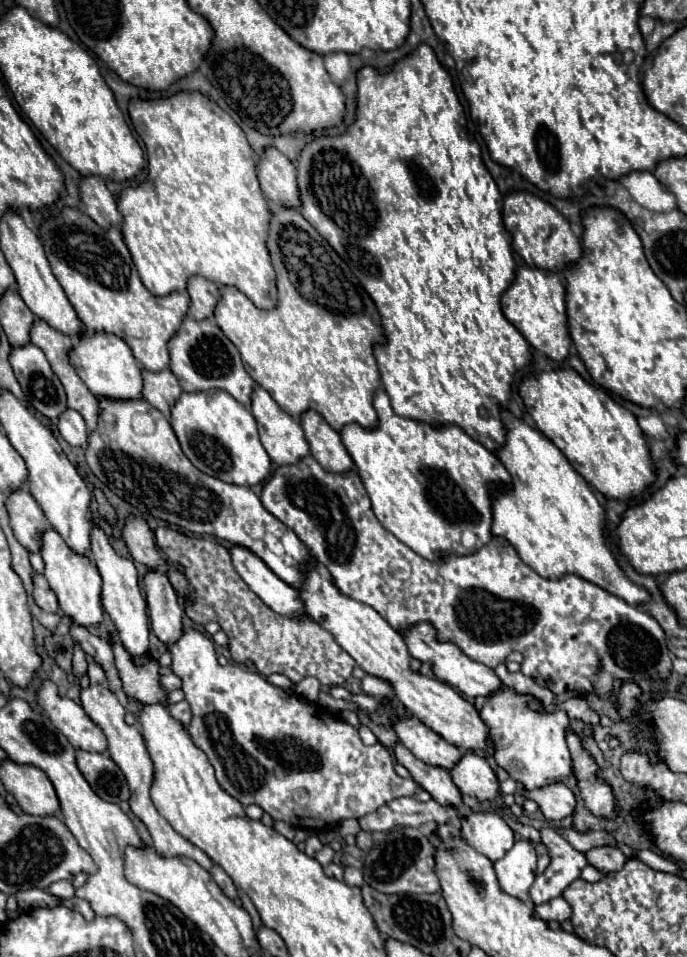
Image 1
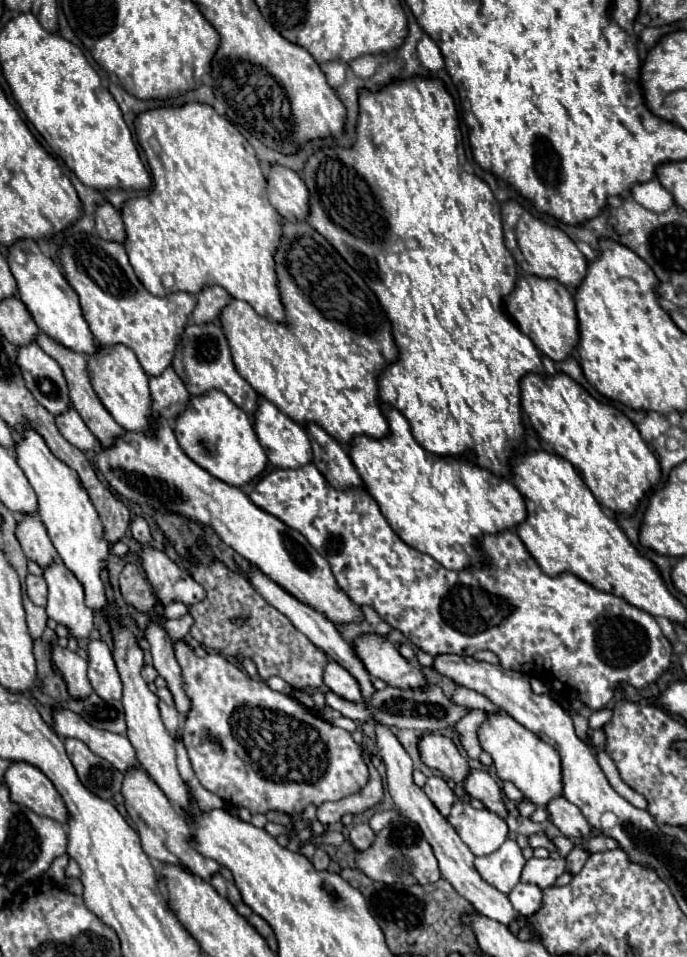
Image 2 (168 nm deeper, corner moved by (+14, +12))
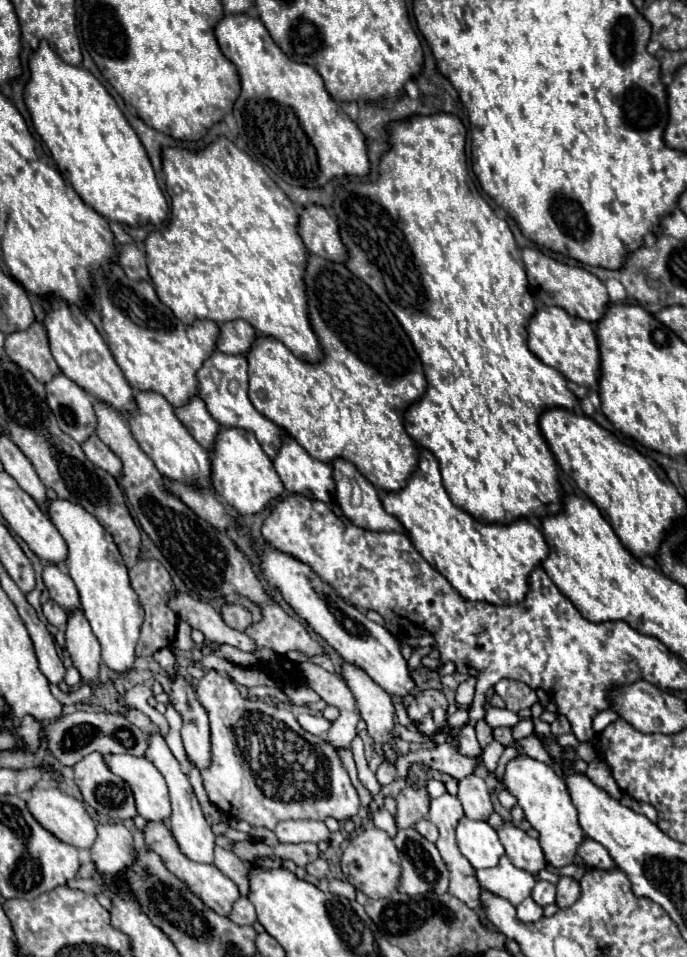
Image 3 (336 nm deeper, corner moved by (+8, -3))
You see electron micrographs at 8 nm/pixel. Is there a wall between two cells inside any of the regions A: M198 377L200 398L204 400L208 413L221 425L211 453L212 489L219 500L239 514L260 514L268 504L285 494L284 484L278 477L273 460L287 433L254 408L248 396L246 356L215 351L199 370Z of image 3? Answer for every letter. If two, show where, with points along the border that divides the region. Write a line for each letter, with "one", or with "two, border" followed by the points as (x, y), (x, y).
A: two, border (221, 427), (238, 427), (249, 431), (255, 437), (261, 449), (272, 460)

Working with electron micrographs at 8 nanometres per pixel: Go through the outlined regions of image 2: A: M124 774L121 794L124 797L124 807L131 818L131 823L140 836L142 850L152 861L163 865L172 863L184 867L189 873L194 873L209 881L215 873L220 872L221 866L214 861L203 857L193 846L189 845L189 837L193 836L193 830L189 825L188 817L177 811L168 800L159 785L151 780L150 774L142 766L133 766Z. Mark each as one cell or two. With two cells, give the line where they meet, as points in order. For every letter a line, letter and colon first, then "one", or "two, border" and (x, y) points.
A: one

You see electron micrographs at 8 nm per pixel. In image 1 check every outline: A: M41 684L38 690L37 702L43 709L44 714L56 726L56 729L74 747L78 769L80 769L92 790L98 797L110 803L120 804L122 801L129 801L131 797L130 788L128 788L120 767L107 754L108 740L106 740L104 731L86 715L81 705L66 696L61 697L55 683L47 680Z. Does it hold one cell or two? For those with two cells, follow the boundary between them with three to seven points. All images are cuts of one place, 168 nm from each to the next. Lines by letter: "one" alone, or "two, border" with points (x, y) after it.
A: two, border (75, 750), (82, 749), (106, 753)

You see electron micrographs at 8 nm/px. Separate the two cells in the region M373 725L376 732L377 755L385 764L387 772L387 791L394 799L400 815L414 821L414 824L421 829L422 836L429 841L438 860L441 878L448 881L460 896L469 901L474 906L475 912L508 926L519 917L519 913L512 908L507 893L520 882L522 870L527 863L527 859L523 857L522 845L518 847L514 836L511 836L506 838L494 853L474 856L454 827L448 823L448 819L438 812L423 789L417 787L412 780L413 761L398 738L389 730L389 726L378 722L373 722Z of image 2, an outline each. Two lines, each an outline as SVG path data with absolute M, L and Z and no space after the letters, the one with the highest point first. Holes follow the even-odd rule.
M373 722L373 725L376 732L377 755L385 764L387 772L387 791L394 799L395 807L399 810L400 815L414 821L414 824L421 829L422 836L426 838L426 841L429 841L436 860L438 860L441 878L448 881L460 896L469 901L474 906L475 912L508 926L510 922L519 917L519 913L512 908L508 895L486 883L482 876L478 874L478 870L474 865L475 856L468 849L466 843L460 839L454 827L448 823L448 819L434 807L434 803L428 799L423 789L417 787L414 780L412 780L413 761L398 741L398 738L389 730L389 726L378 722Z
M513 837L506 838L494 853L475 856L474 860L482 879L504 894L510 893L520 882L522 870L527 863L522 845L518 847Z

